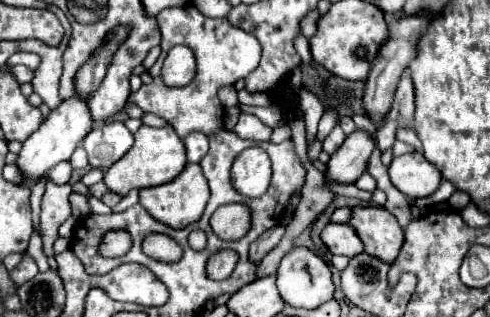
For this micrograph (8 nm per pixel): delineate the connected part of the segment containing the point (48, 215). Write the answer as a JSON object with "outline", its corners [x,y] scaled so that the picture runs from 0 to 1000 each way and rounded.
{"outline":[[[104,571],[96,577],[88,640],[84,640],[84,754],[88,754],[88,798],[96,811],[108,811],[108,767],[116,754],[116,722],[133,691],[145,685],[145,653],[141,653],[141,609],[145,584],[108,584]]]}

